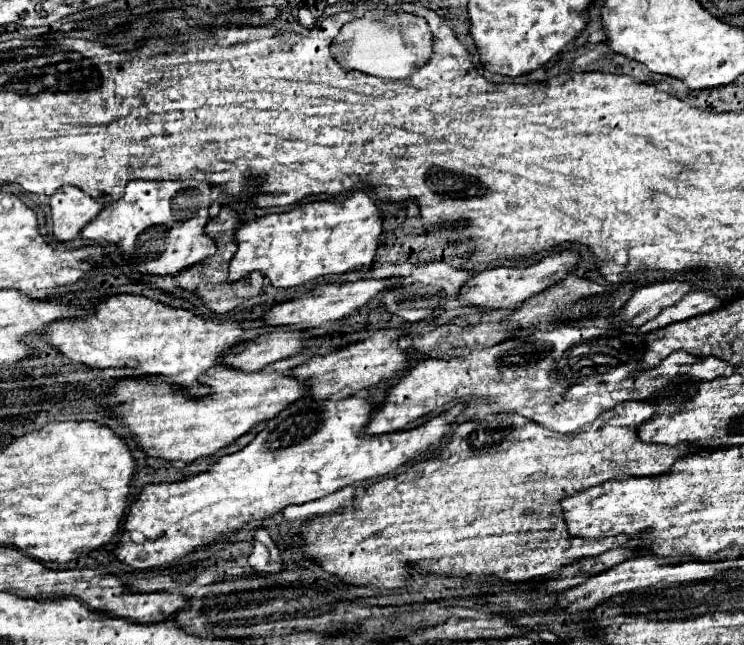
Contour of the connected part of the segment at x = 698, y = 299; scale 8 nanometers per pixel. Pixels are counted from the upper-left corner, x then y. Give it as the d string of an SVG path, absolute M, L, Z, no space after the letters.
M702 290L690 292L690 294L686 294L686 298L676 302L672 308L662 310L654 320L650 320L644 326L640 326L638 334L646 334L646 332L652 332L656 328L662 328L662 326L692 318L692 316L708 314L708 312L720 308L720 306L722 306L722 302L718 298L714 298L712 294L708 294L708 292L702 292Z

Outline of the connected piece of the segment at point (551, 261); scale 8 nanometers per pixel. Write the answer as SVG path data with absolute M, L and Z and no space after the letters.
M556 252L542 258L538 264L526 266L526 268L492 268L484 272L476 272L466 280L466 284L460 288L460 300L464 300L468 306L476 308L514 308L516 304L544 292L548 286L560 282L560 278L566 278L570 274L572 266L576 266L578 256L574 252Z

